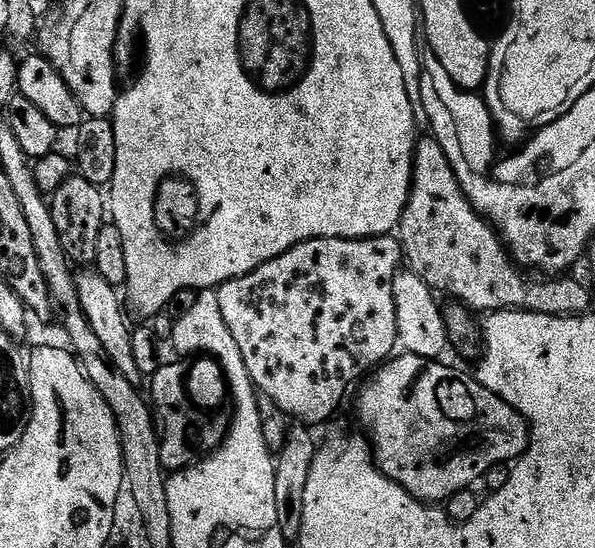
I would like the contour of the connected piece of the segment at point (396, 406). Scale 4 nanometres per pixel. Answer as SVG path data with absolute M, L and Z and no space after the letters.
M408 352L398 353L372 371L357 398L357 414L370 430L377 467L408 494L430 504L448 502L451 495L470 489L472 482L480 483L493 465L512 463L529 446L529 421L518 410L495 396L476 377L468 378L463 371L443 363Z

